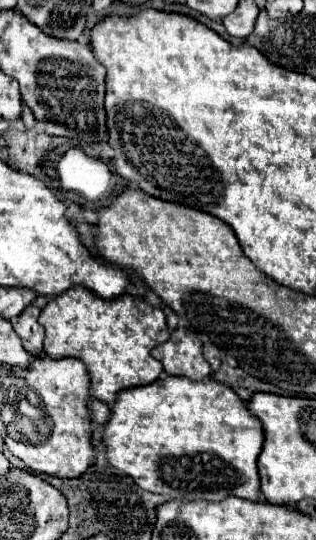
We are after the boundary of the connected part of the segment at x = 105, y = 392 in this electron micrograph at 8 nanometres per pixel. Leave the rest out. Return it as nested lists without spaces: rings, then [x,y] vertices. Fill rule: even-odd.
[[[74,286],[42,308],[40,324],[46,330],[44,352],[54,360],[78,358],[84,362],[92,378],[92,396],[108,406],[114,402],[118,390],[146,386],[162,374],[162,364],[150,356],[150,351],[170,338],[166,316],[160,308],[152,308],[130,294],[116,300],[102,300]]]

